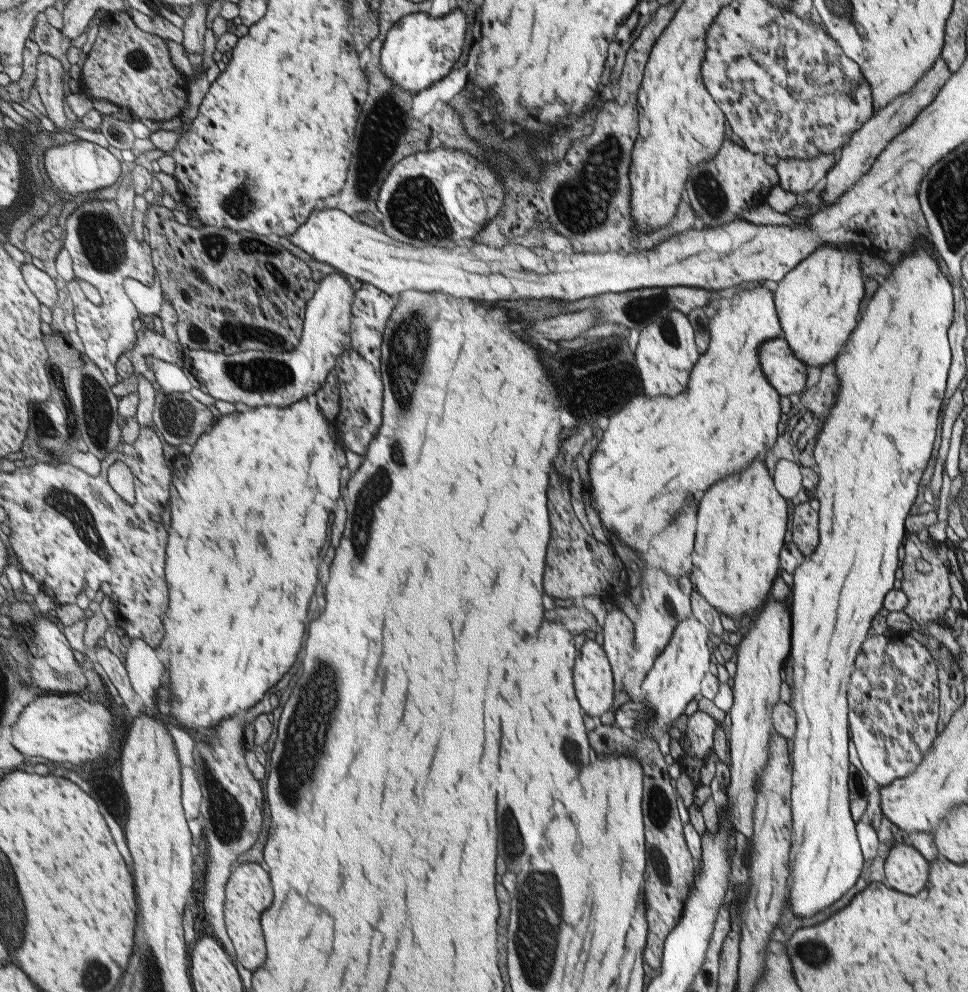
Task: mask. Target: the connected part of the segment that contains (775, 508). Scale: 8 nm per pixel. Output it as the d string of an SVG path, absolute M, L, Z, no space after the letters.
M758 457L750 462L748 468L733 473L733 478L727 476L725 480L717 482L717 486L713 486L713 490L707 490L699 500L699 510L695 518L697 528L693 544L691 582L696 583L697 592L707 604L735 621L743 614L751 614L761 608L773 584L771 580L779 575L783 536L787 526L787 504L776 491L771 477L761 457Z

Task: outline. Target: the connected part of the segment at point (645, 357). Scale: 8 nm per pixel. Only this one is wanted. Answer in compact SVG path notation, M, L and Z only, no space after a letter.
M677 310L670 311L667 318L656 318L639 332L634 359L646 396L677 396L688 386L689 370L700 358L694 343L693 327L688 318Z

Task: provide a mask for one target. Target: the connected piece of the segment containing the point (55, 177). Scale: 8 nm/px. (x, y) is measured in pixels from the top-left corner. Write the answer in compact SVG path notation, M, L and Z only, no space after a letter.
M78 138L70 143L49 147L44 155L46 173L53 186L74 197L93 194L95 190L113 186L121 176L121 168L123 168L121 162L120 156L110 147L104 148L95 142Z

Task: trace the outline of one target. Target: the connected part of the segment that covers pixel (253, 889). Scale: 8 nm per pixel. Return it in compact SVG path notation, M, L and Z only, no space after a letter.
M253 862L237 864L226 888L226 905L224 906L226 925L235 942L240 963L253 972L267 962L267 944L265 944L265 936L261 928L261 914L272 904L273 884L271 884L269 872Z

